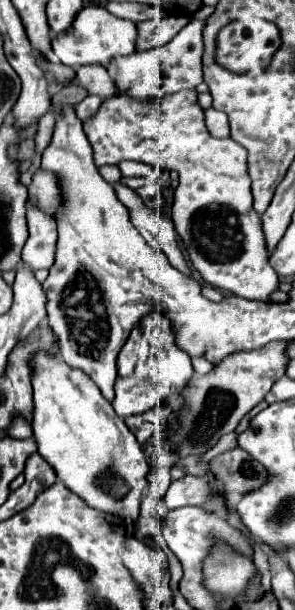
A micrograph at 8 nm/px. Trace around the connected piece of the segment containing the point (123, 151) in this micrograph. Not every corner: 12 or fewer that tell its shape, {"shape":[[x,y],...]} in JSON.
{"shape":[[197,91],[105,99],[95,165],[179,173],[175,231],[201,277],[279,287],[247,149],[209,135]]}

